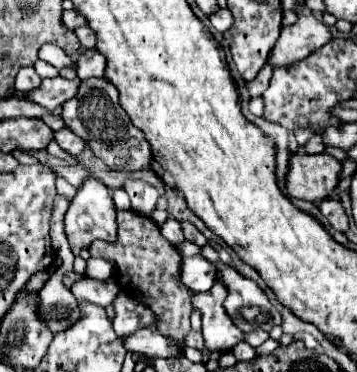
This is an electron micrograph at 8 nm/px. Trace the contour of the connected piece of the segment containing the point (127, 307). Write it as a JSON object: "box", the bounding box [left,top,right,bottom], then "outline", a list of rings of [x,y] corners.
{"box":[113,290,153,336],"outline":[[[123,290],[113,300],[113,308],[115,308],[113,328],[117,336],[127,336],[139,328],[153,324],[151,310],[147,310],[147,306],[143,306],[141,302],[135,302],[135,298],[131,298],[131,294]]]}

